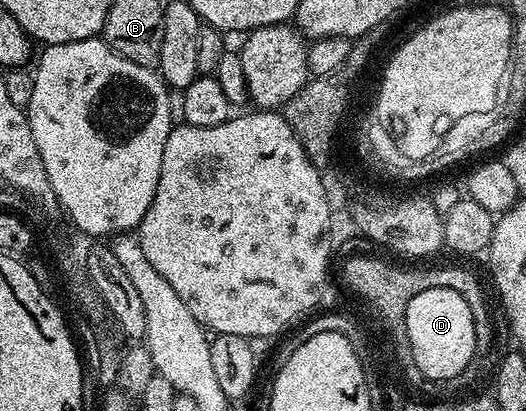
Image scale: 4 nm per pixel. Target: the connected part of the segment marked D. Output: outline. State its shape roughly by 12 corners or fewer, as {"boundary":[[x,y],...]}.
{"boundary":[[459,291],[407,303],[415,366],[456,382],[475,359],[472,309]]}

